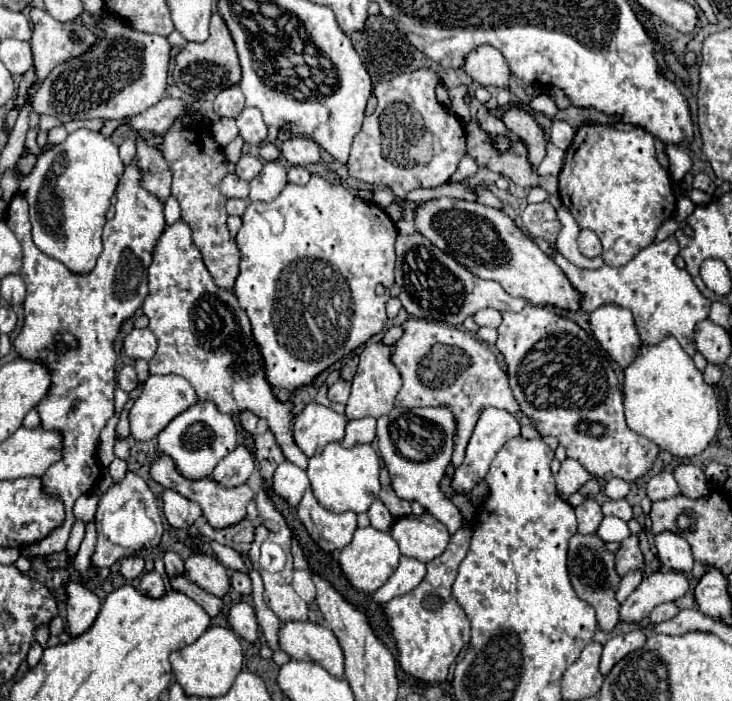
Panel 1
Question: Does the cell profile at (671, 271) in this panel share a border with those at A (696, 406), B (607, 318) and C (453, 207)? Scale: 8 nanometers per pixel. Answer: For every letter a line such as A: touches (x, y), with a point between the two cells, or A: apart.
A: touches (675, 339)
B: touches (631, 315)
C: touches (570, 281)

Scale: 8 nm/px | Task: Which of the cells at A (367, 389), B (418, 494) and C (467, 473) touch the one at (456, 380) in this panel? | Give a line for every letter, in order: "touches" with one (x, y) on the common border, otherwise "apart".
A: touches (397, 369)
B: touches (452, 412)
C: touches (475, 426)

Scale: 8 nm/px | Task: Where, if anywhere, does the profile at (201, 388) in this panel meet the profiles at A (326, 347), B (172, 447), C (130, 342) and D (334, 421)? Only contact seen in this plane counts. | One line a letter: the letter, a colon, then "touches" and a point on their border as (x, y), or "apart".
A: touches (258, 348)
B: touches (216, 406)
C: touches (156, 342)
D: touches (295, 440)

